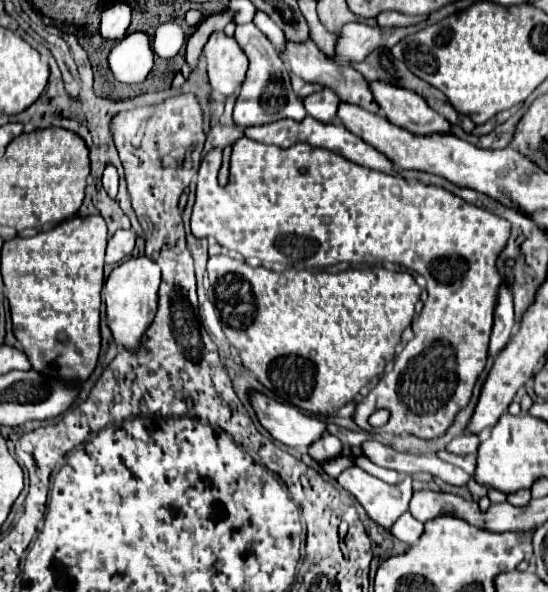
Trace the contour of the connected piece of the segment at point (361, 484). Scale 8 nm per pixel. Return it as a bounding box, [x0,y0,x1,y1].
[338,467,412,529]

